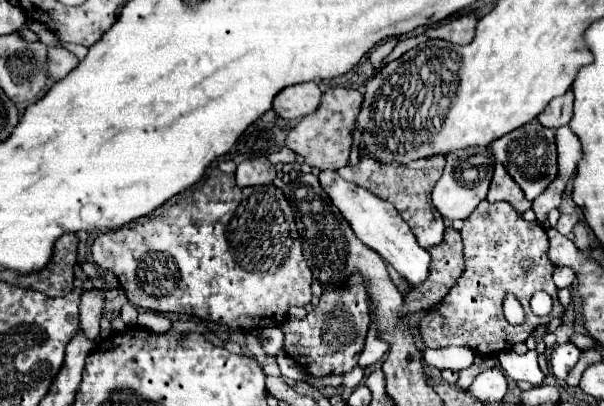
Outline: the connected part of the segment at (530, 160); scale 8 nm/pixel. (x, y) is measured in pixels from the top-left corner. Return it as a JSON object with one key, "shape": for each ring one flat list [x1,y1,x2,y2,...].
{"shape":[[526,123,518,127,516,131,496,139,492,143,492,153,496,161,500,161,506,171,514,177,514,181,522,187,528,201,534,201,556,177,558,163,556,163,556,141,554,141,554,129,542,127,540,123]]}

